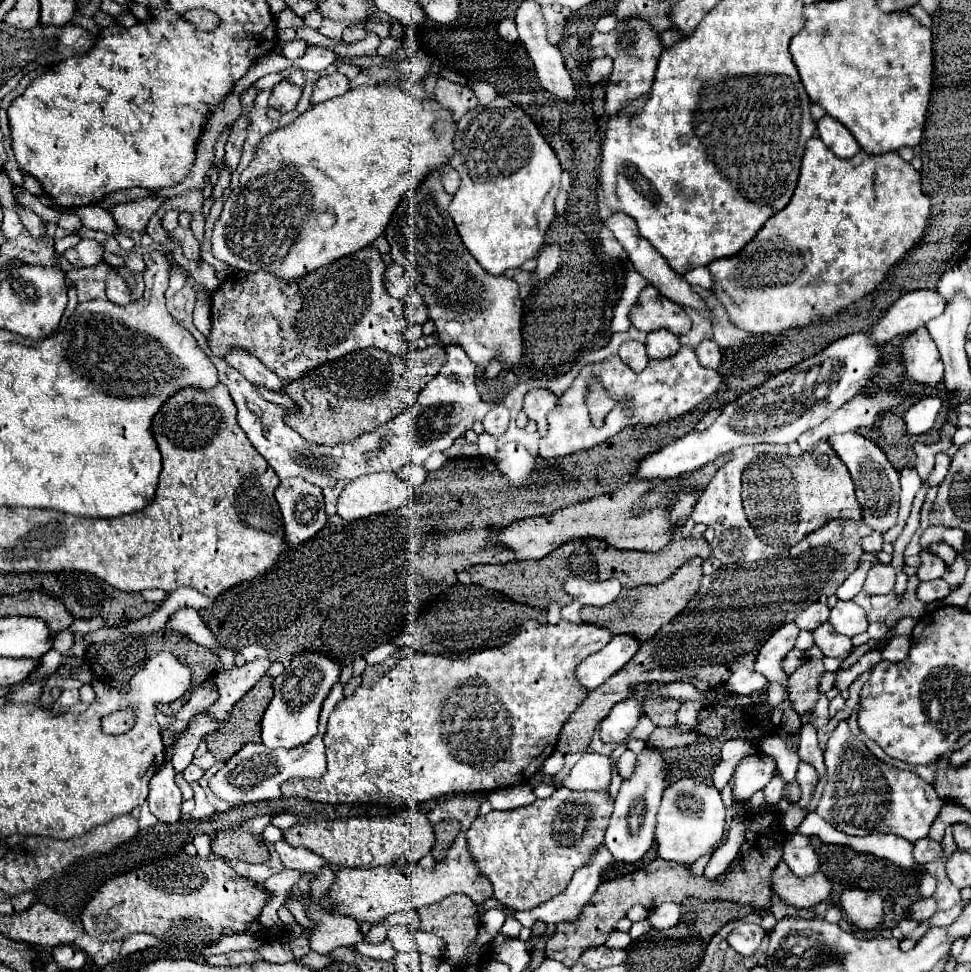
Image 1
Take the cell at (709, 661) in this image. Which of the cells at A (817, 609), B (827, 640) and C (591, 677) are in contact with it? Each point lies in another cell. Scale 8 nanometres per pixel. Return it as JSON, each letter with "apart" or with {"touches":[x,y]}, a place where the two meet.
{"A":{"touches":[804,609]},"B":"apart","C":{"touches":[617,670]}}

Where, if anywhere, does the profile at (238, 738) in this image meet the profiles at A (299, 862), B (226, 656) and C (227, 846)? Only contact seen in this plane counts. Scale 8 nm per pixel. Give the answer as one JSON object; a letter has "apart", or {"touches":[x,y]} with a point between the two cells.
{"A":"apart","B":"apart","C":"apart"}

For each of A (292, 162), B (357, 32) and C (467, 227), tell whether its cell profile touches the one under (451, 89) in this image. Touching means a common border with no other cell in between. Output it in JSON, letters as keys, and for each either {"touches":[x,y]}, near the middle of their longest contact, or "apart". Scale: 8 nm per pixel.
{"A":{"touches":[445,106]},"B":"apart","C":{"touches":[467,112]}}

